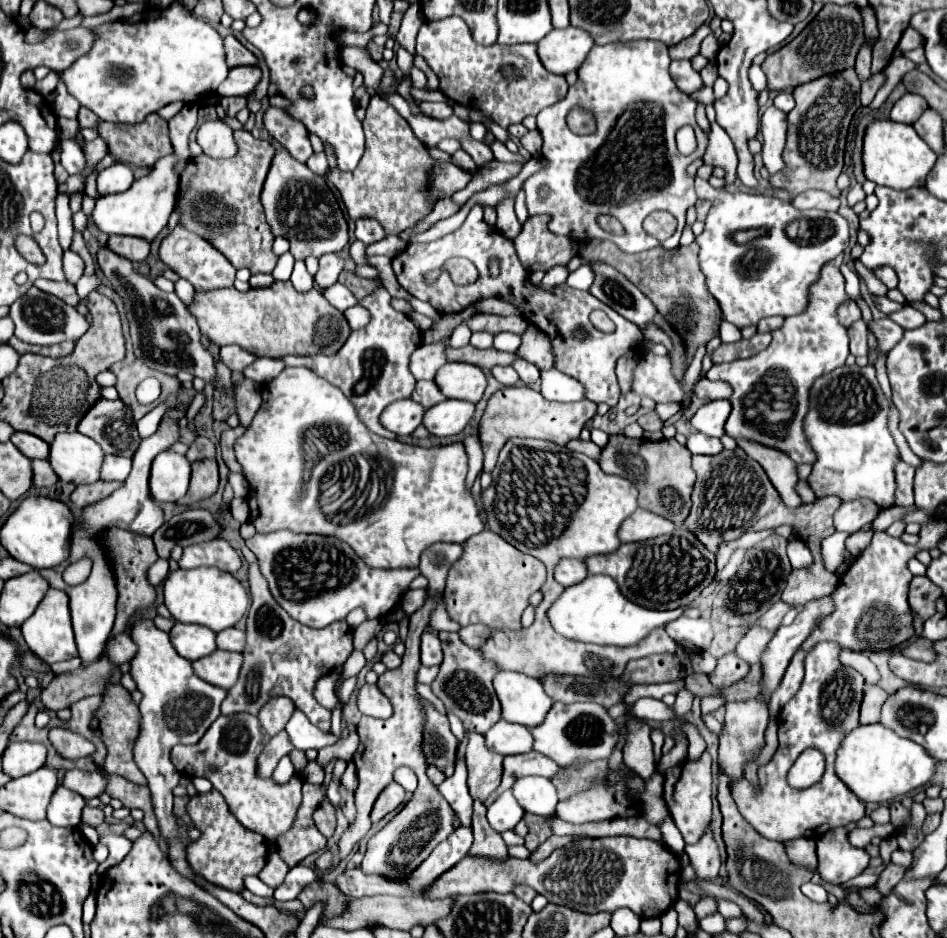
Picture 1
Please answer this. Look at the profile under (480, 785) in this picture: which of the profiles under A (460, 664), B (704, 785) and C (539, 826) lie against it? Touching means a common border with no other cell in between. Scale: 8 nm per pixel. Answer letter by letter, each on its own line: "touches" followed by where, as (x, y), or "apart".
A: touches (475, 732)
B: apart
C: apart

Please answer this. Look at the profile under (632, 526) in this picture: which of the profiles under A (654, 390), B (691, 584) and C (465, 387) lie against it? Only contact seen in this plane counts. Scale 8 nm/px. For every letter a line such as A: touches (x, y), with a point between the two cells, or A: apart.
A: apart
B: touches (650, 537)
C: apart

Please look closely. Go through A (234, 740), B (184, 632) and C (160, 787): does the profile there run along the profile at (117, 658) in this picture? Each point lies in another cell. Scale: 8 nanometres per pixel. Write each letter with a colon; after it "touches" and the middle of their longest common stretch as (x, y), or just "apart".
A: apart
B: apart
C: touches (133, 643)

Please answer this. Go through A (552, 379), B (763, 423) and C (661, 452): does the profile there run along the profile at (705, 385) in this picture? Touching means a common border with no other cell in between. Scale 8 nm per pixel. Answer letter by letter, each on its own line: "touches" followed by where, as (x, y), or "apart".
A: apart
B: touches (724, 382)
C: apart

